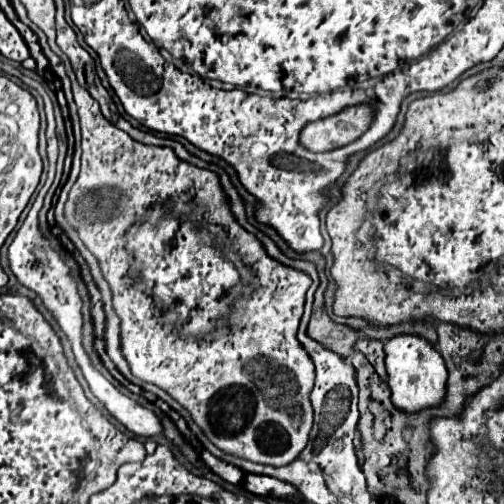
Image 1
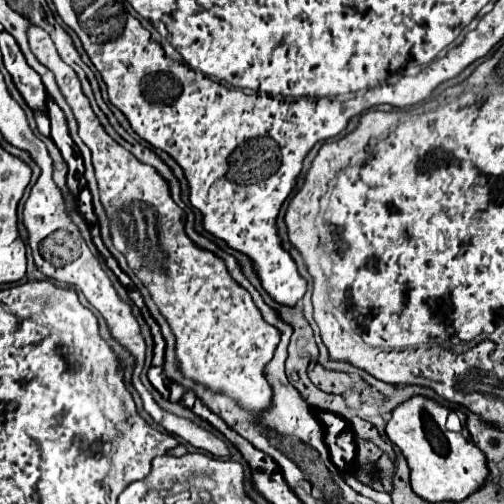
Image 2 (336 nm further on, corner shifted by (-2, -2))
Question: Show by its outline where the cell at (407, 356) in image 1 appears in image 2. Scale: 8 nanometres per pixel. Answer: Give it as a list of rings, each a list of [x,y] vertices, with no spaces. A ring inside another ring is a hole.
[[[412,397],[400,407],[392,411],[392,417],[386,425],[388,439],[398,445],[410,465],[410,483],[414,493],[430,503],[442,501],[464,501],[486,483],[488,469],[486,469],[486,455],[470,441],[466,419],[462,415],[462,431],[452,433],[446,431],[444,423],[450,409],[438,405],[436,401],[424,397]]]

